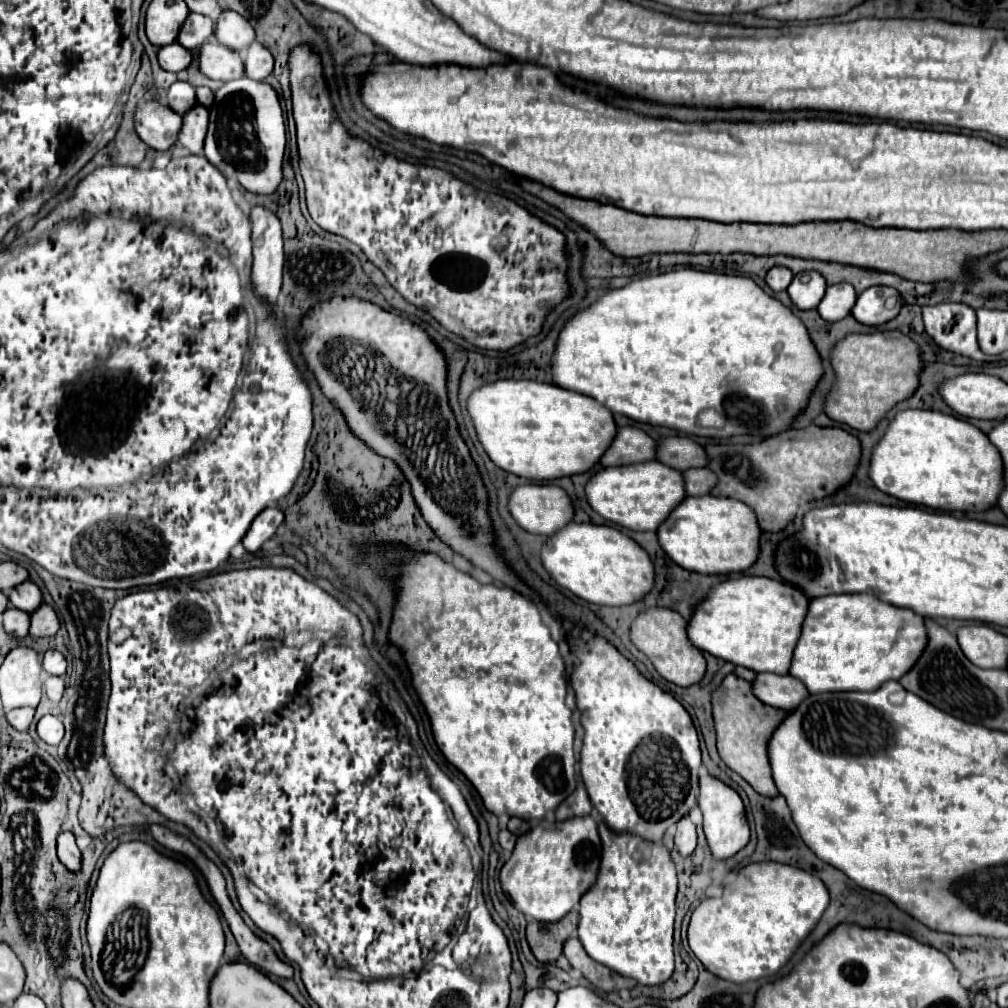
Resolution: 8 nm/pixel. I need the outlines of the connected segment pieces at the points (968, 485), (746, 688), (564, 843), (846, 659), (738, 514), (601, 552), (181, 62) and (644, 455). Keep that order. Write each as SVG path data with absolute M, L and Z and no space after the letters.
M899 411L885 437L875 445L869 475L877 489L901 501L941 511L987 511L997 505L1003 487L1003 459L975 425L941 411Z
M727 675L721 687L713 693L713 719L717 731L717 749L721 759L737 771L759 795L777 797L779 791L771 777L767 743L779 723L787 717L785 709L765 705L753 695L753 685L737 675Z
M591 815L555 823L543 819L517 839L513 855L501 869L501 887L529 921L557 921L565 917L593 885L597 861L601 861L601 841Z
M871 593L817 597L809 605L791 675L801 679L811 693L873 691L885 681L899 681L917 663L925 645L925 617L911 609L889 605Z
M685 497L681 505L673 509L667 521L657 531L661 547L677 565L705 573L705 575L727 575L747 571L759 557L761 551L761 529L755 511L735 499L723 497Z
M571 523L549 537L541 549L541 559L561 587L567 587L577 597L597 605L631 605L643 599L655 583L655 569L647 551L629 535L609 525Z
M175 43L175 45L167 45L159 49L159 65L165 71L171 73L179 73L183 69L187 69L191 65L191 51L187 51L183 45Z
M621 427L613 445L603 455L603 467L633 465L657 459L657 443L637 427Z

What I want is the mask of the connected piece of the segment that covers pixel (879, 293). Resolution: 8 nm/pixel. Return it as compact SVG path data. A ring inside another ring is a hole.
M869 287L857 297L853 317L863 325L883 325L895 319L901 311L901 295L893 287Z

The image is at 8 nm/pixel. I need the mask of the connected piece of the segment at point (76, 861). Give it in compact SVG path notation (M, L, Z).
M61 833L57 837L57 855L61 859L61 863L69 869L69 871L79 871L81 867L81 851L75 843L75 835L73 833Z

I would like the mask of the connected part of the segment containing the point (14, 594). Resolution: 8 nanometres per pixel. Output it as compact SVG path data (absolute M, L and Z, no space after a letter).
M25 581L25 583L17 585L15 589L9 589L7 597L13 607L23 609L27 613L33 613L43 603L43 595L33 581Z

